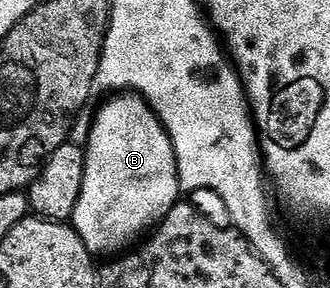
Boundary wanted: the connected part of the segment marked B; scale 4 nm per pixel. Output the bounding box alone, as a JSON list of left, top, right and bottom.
[70,93,182,257]

